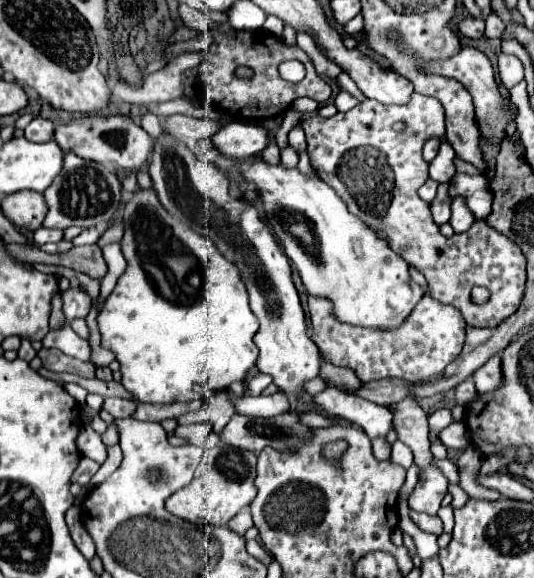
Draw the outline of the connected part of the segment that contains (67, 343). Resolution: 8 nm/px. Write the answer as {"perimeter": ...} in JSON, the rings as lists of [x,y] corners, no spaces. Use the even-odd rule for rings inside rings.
{"perimeter":[[[65,323],[65,327],[61,331],[49,331],[47,337],[43,339],[43,347],[55,347],[59,351],[63,351],[69,357],[81,359],[81,361],[89,361],[89,343],[85,339],[81,339],[71,327],[69,323]]]}

